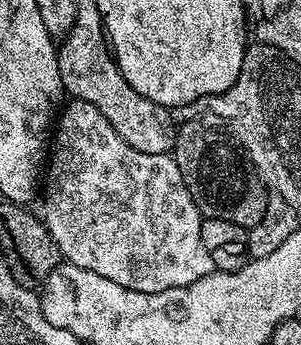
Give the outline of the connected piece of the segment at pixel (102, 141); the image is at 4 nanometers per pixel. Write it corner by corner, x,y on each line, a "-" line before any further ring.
72,98
69,103
68,107
65,105
59,111
55,119
54,137
50,142
50,157
47,159
46,173
42,178
42,198
44,194
42,221
50,232
50,236
56,241
61,255
78,268
90,268
90,272
98,272
98,276
106,276
106,280
114,280
114,284
122,284
122,288
130,288
147,294
162,292
166,288
194,284
194,280
213,273
214,267
210,260
210,252
206,252
206,244
202,244
202,232
200,231
202,215
182,180
182,172
178,168
175,157
171,153
151,154
150,152
138,152
138,148
130,148
130,144
126,144
126,140
122,140
122,136
114,132
110,120
106,120
106,116
102,116
102,112
94,108
94,104
86,104
77,98

